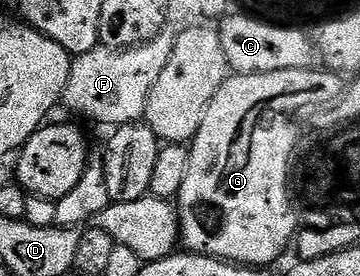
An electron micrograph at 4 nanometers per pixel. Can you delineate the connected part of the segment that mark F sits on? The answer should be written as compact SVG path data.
M164 27L151 41L131 49L111 49L100 43L93 51L78 54L71 62L69 83L63 92L62 104L99 125L134 125L147 115L149 91L173 55L176 30Z

